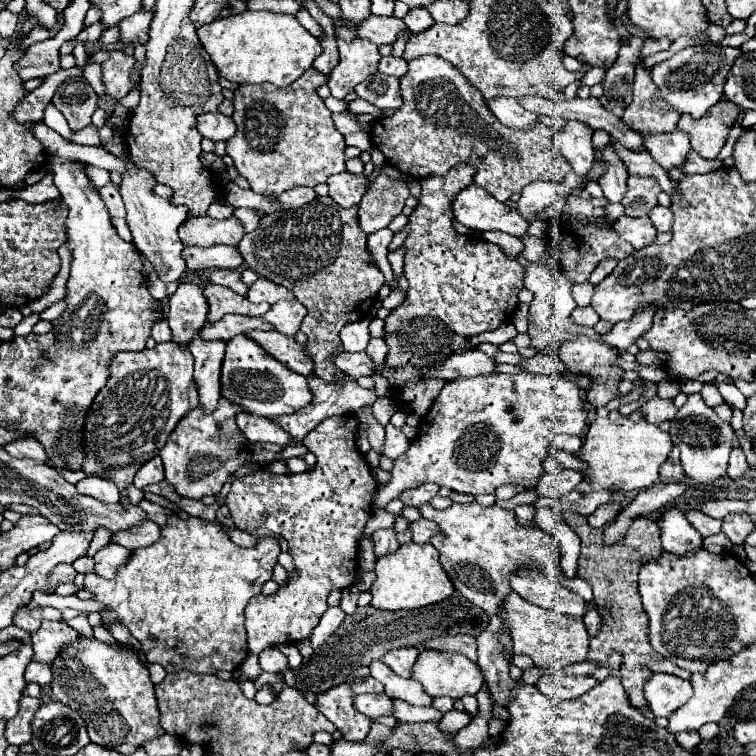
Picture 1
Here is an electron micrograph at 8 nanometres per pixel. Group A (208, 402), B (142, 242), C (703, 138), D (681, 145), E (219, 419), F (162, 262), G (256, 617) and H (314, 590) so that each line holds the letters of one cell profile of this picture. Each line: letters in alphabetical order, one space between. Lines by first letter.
A
B F
C
D
E
G H

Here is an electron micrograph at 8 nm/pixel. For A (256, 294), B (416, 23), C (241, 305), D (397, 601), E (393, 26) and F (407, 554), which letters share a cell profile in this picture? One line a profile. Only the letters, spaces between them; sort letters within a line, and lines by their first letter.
A
B
C
D F
E

